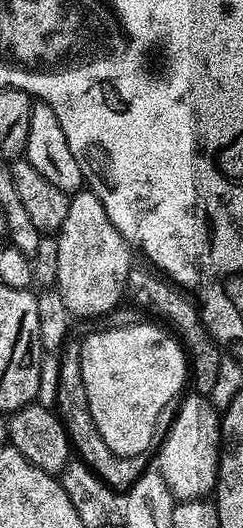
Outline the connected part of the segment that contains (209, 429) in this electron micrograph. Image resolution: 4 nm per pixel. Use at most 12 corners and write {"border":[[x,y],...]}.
{"border":[[209,396],[177,402],[156,449],[178,501],[209,498],[218,483],[219,410]]}

